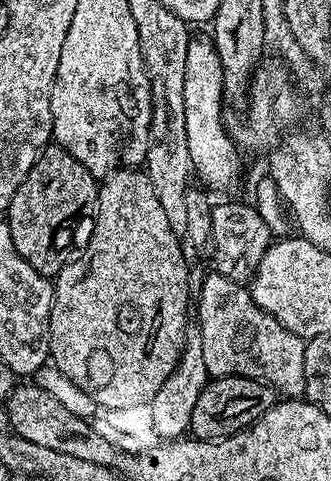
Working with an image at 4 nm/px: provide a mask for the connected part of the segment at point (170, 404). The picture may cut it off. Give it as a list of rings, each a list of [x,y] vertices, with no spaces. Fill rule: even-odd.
[[[190,305],[187,309],[187,327],[184,329],[184,347],[180,353],[179,363],[156,395],[149,401],[151,425],[158,440],[180,440],[189,430],[192,408],[203,393],[203,388],[211,378],[204,362],[202,327],[198,321],[198,309]]]

